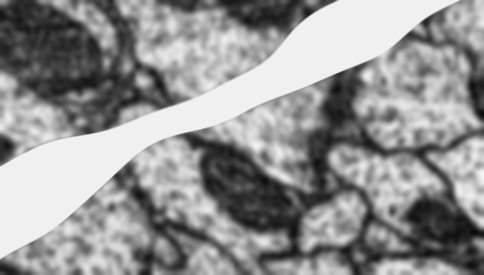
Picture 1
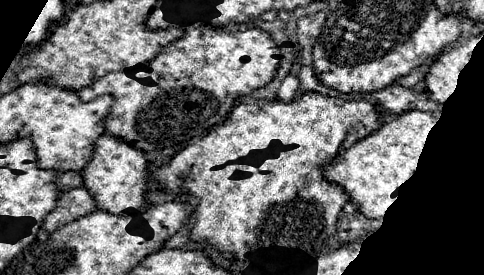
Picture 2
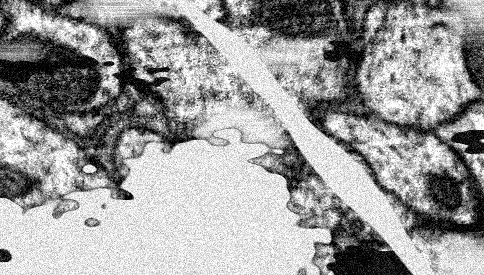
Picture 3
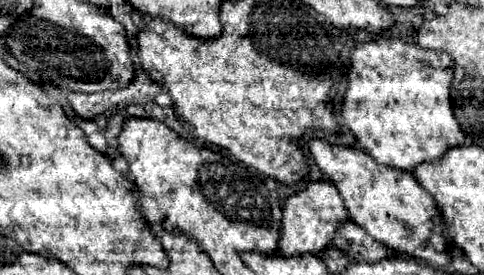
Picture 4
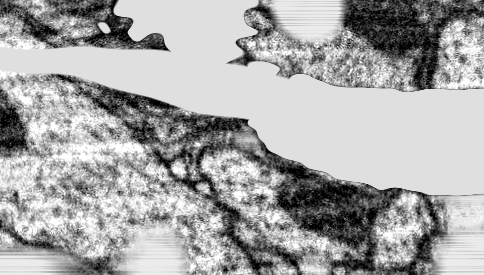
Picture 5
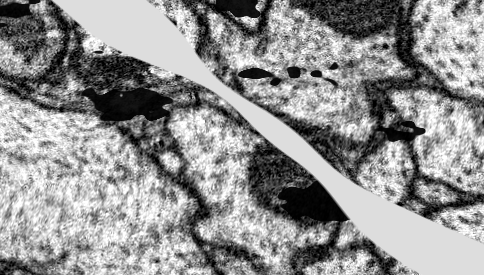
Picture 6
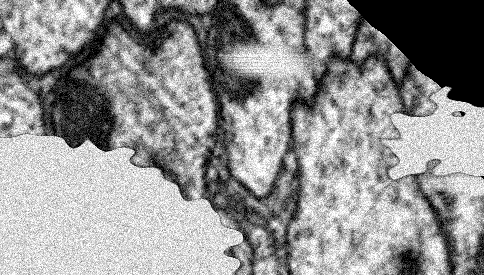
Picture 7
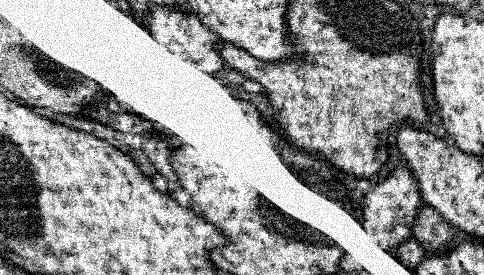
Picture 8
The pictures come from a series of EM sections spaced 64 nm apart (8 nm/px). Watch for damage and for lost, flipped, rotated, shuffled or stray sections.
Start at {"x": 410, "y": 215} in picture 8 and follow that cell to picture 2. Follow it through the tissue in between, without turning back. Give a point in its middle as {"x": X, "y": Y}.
{"x": 115, "y": 176}

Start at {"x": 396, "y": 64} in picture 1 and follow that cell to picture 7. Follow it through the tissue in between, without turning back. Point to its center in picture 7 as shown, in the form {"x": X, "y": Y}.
{"x": 52, "y": 10}

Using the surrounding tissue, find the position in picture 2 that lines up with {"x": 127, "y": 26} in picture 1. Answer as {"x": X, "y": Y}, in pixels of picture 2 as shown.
{"x": 352, "y": 96}

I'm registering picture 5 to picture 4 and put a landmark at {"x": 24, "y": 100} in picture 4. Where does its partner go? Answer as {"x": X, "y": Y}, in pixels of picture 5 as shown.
{"x": 96, "y": 125}

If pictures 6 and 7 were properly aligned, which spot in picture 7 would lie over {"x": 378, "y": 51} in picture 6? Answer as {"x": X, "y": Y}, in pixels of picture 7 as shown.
{"x": 112, "y": 78}

